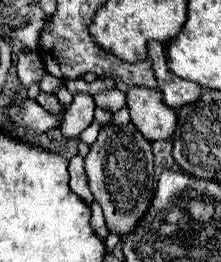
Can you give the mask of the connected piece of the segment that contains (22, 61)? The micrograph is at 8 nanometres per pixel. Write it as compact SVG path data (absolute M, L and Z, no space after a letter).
M22 50L18 58L18 78L24 88L30 88L30 84L38 82L42 78L42 60L36 52Z

